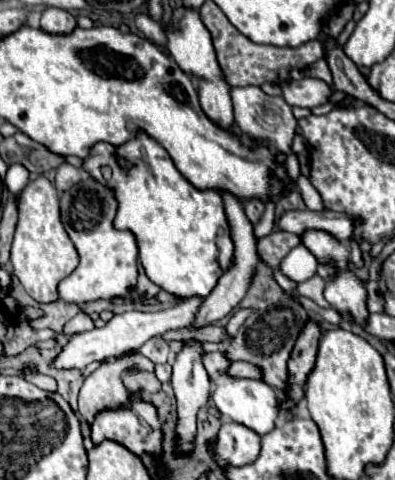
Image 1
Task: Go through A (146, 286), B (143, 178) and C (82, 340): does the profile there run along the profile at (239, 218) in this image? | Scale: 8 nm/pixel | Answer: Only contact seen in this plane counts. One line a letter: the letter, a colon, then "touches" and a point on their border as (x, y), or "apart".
A: apart
B: touches (233, 244)
C: touches (197, 312)

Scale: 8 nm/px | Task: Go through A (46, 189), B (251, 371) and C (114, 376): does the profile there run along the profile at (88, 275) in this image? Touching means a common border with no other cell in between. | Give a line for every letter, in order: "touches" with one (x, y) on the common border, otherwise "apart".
A: touches (70, 241)
B: apart
C: apart

